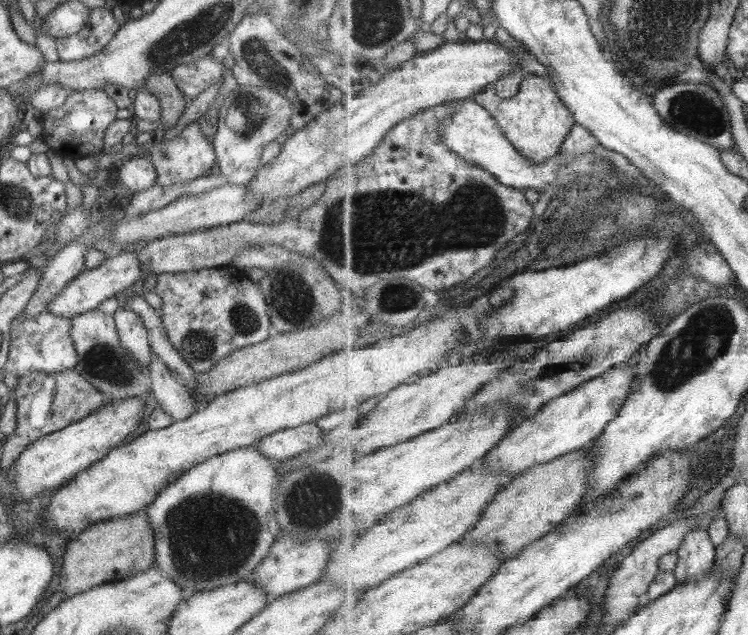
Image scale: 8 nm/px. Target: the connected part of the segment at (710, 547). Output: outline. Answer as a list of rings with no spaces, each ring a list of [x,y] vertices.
[[[691,529],[677,550],[678,584],[707,576],[716,566],[717,547],[707,529]]]

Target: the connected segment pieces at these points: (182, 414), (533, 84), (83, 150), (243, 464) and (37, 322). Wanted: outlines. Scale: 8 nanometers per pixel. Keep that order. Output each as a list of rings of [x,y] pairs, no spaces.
[[[151,353],[148,362],[150,372],[150,388],[157,408],[170,416],[173,422],[185,420],[196,411],[197,404],[188,389],[183,386],[179,378],[171,377],[168,366]]]
[[[531,74],[524,79],[519,94],[513,98],[502,99],[493,93],[490,85],[475,97],[498,120],[514,147],[535,164],[544,163],[562,152],[562,144],[576,123],[574,113],[553,90],[554,85],[551,83],[549,79]]]
[[[103,89],[75,90],[65,97],[62,105],[52,108],[40,118],[41,137],[49,149],[62,158],[72,160],[102,152],[105,129],[115,120],[117,106]]]
[[[255,444],[223,452],[192,466],[164,486],[155,500],[143,508],[152,530],[153,564],[190,594],[249,580],[252,570],[267,556],[269,547],[281,535],[272,504],[277,485],[278,474],[273,461],[261,456]]]
[[[44,311],[33,317],[19,317],[11,321],[9,352],[1,372],[20,377],[33,372],[61,372],[75,366],[77,356],[70,338],[70,319]]]

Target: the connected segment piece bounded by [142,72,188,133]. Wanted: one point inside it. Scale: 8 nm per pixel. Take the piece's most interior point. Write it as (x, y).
(172, 102)

